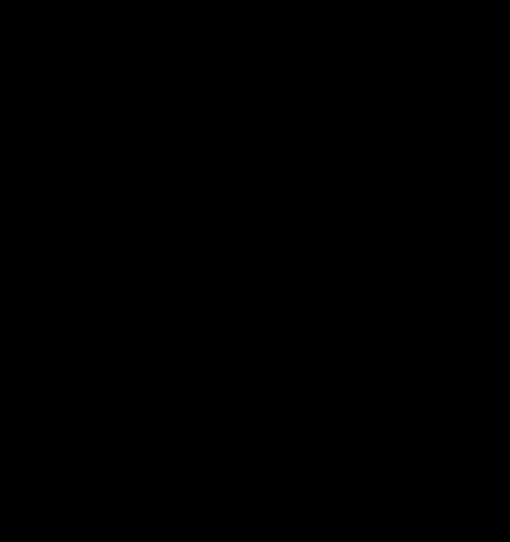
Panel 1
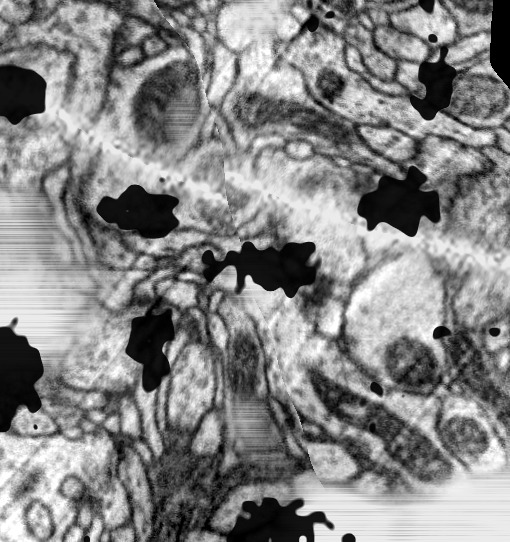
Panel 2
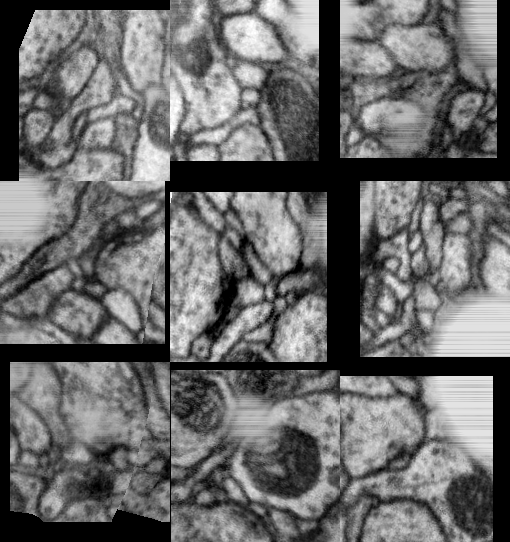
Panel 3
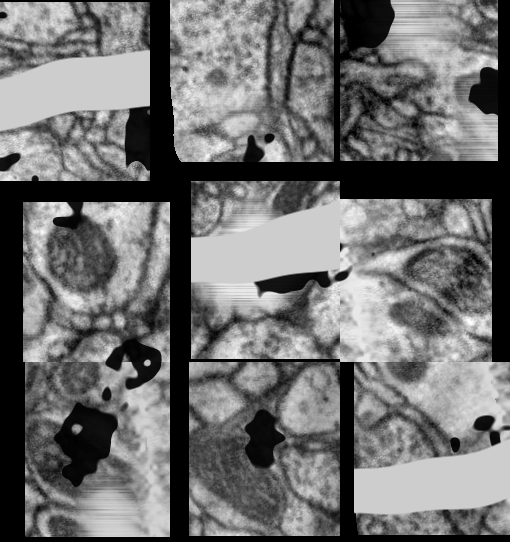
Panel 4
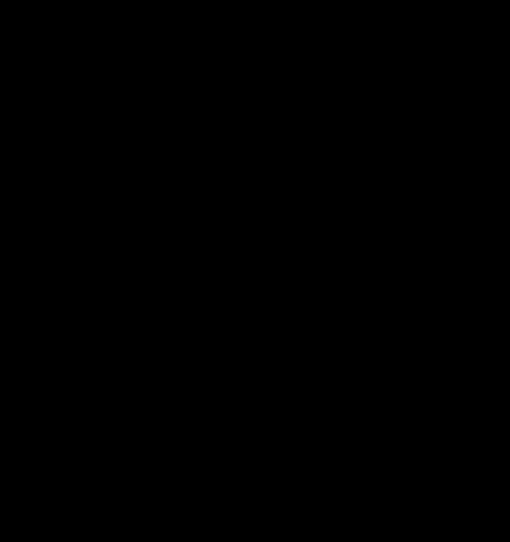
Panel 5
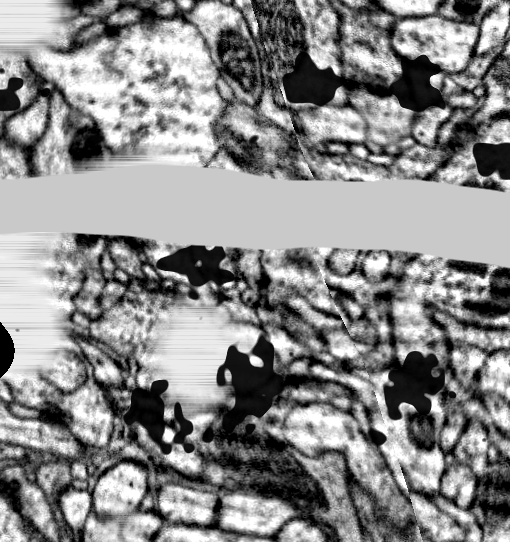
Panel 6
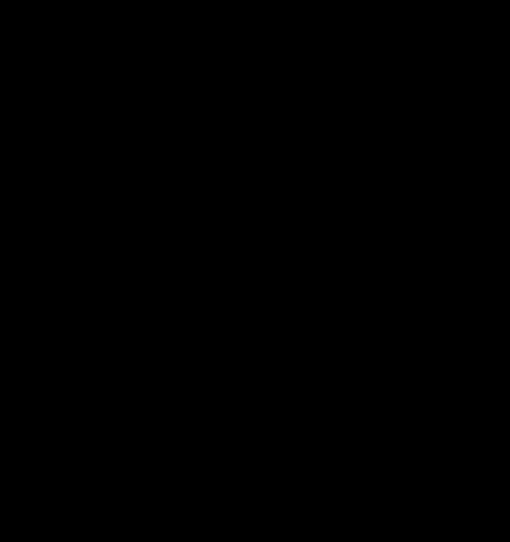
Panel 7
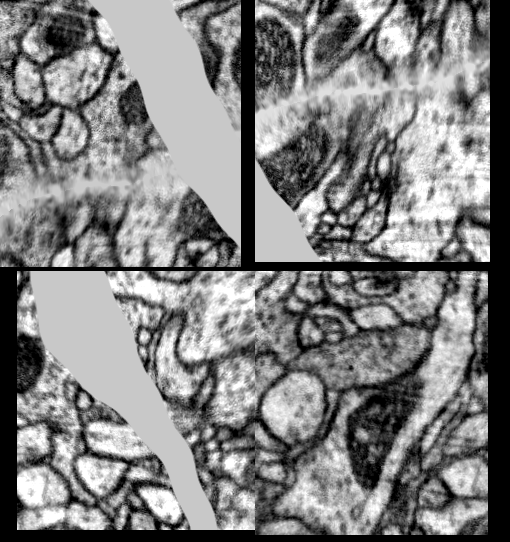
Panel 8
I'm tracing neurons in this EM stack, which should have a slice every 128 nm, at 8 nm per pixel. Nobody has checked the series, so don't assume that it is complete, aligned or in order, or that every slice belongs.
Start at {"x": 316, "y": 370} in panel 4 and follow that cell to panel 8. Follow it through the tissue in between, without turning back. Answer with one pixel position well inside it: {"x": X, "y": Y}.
{"x": 164, "y": 505}

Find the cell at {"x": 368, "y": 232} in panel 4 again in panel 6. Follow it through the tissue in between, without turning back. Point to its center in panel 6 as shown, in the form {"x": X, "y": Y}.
{"x": 326, "y": 172}

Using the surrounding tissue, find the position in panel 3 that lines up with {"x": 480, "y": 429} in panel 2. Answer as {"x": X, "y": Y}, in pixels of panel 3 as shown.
{"x": 138, "y": 60}

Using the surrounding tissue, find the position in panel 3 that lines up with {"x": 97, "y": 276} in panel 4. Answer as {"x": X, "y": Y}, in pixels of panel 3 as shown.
{"x": 285, "y": 484}

